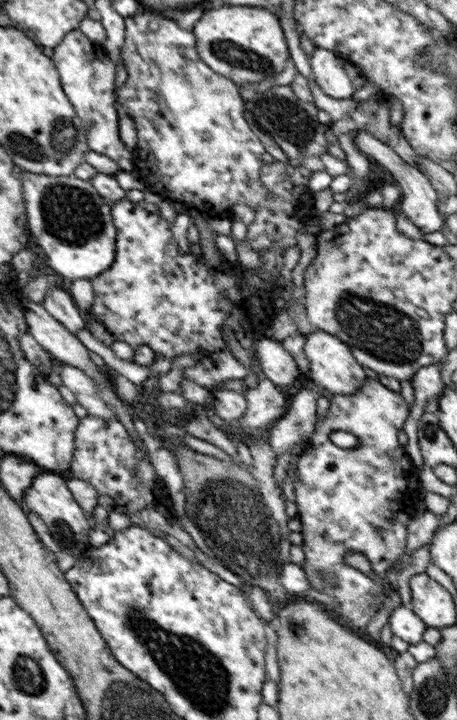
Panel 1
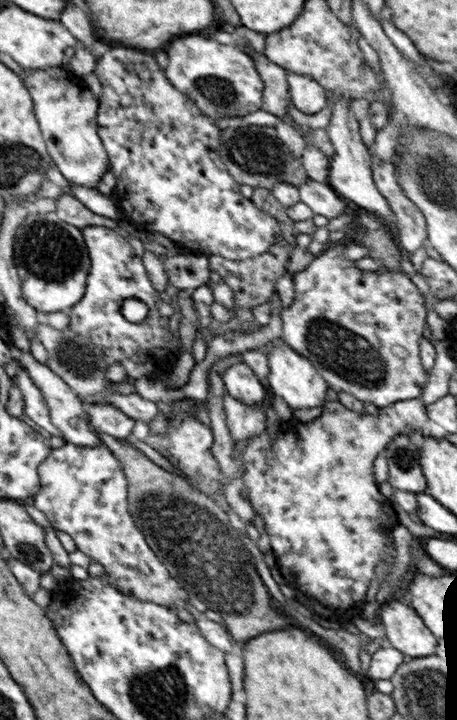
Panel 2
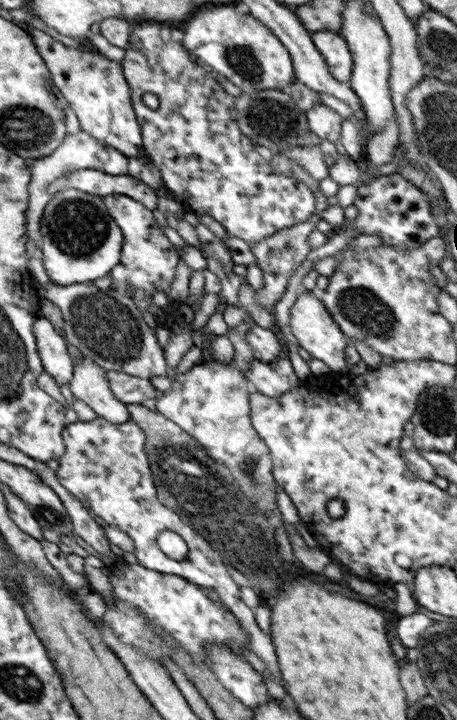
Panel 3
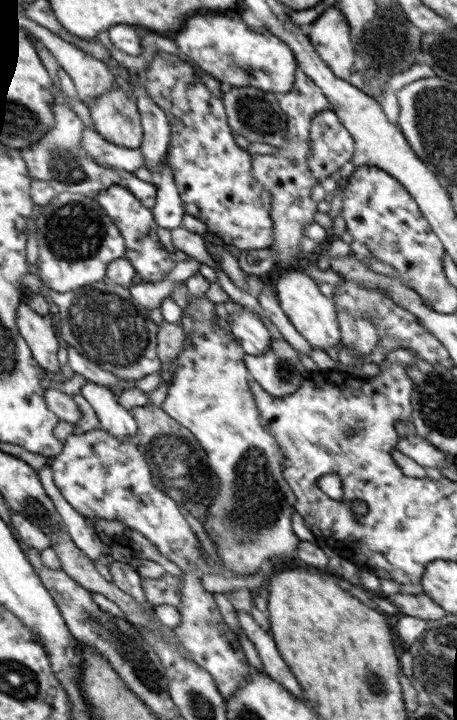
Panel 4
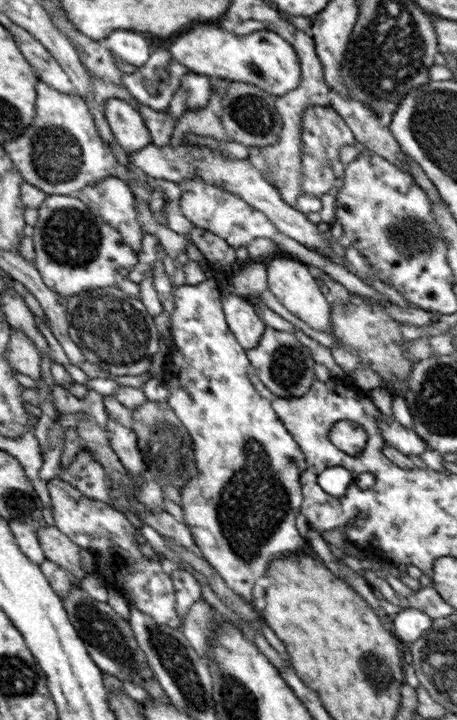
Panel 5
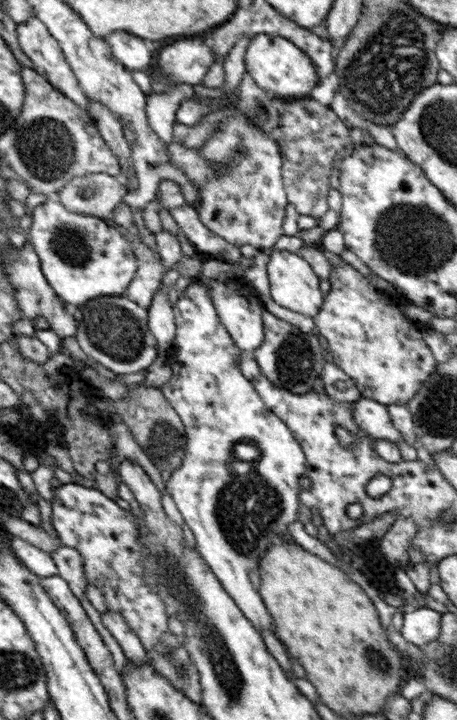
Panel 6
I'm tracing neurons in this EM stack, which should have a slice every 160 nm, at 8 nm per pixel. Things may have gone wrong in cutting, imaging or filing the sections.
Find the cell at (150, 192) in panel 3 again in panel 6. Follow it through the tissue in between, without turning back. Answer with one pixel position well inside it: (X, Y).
(54, 141)

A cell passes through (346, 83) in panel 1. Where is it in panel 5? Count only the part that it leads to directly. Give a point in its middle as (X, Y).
(332, 28)

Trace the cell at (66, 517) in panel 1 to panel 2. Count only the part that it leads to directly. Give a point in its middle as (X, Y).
(25, 538)

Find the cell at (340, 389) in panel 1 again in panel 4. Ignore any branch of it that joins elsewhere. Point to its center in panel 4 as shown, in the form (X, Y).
(314, 316)

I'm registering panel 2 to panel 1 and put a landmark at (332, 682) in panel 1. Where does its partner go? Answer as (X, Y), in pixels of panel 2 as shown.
(302, 715)

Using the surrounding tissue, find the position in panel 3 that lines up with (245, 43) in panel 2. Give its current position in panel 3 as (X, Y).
(269, 11)

